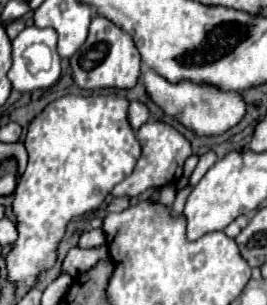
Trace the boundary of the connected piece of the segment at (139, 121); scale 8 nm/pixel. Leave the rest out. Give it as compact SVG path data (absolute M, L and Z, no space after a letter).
M130 102L128 106L128 122L132 130L138 130L148 120L148 108L142 102Z

